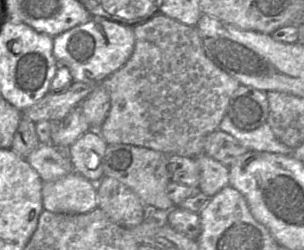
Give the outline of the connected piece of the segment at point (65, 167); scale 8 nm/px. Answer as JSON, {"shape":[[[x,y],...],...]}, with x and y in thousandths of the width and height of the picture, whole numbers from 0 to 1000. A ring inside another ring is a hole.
{"shape":[[[132,576],[86,628],[86,640],[135,704],[141,724],[171,724],[243,684],[234,636],[207,600],[174,576]]]}

